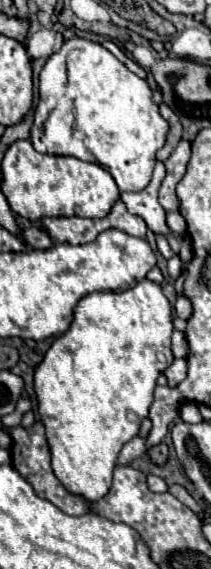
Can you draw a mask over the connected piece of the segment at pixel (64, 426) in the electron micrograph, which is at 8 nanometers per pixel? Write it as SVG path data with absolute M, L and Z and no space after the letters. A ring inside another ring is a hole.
M143 280L135 288L129 288L125 292L93 292L93 294L85 296L77 306L71 328L65 334L61 334L47 350L43 362L35 370L35 392L37 392L37 400L39 400L39 416L45 426L45 434L47 434L51 456L53 456L53 472L65 484L65 488L69 488L69 492L83 496L87 502L95 502L109 492L113 468L117 466L117 454L125 442L129 442L133 436L139 434L139 426L141 426L143 418L149 414L149 406L153 402L153 390L155 390L157 378L169 366L169 358L173 362L171 334L173 334L173 314L171 314L169 300L165 298L159 284L153 284L151 280ZM131 414L136 416L135 420L131 420Z

